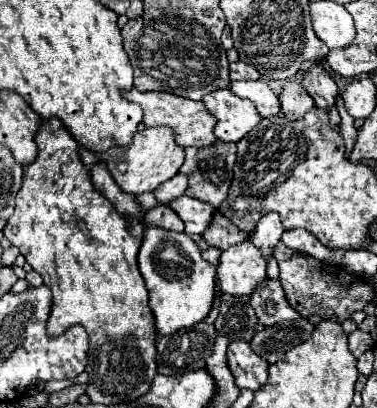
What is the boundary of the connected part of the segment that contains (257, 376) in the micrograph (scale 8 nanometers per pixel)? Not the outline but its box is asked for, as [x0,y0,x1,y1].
[227,342,269,392]

